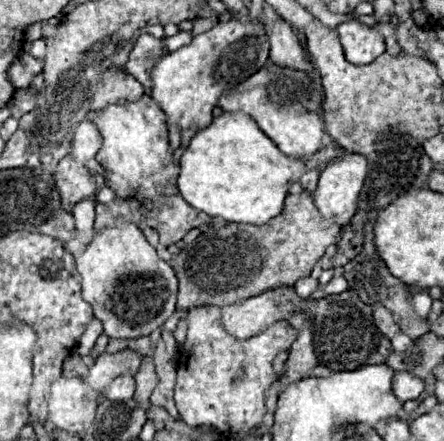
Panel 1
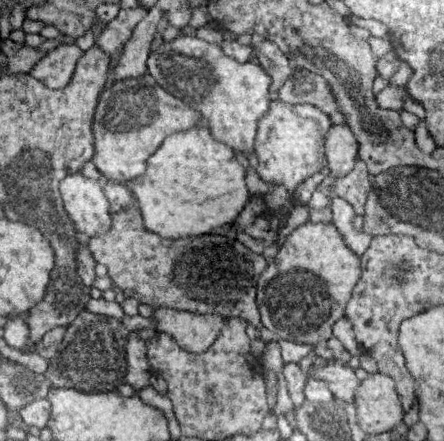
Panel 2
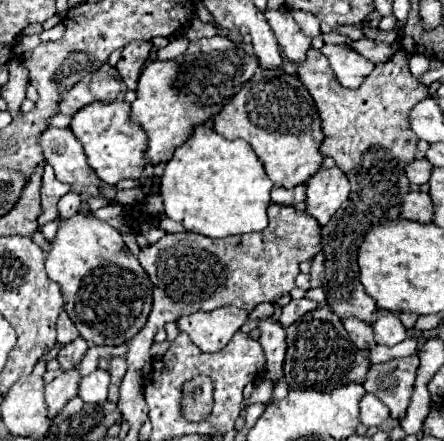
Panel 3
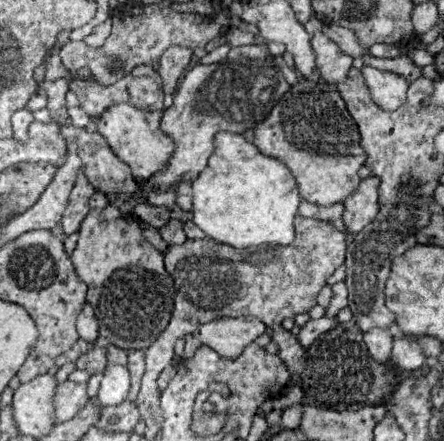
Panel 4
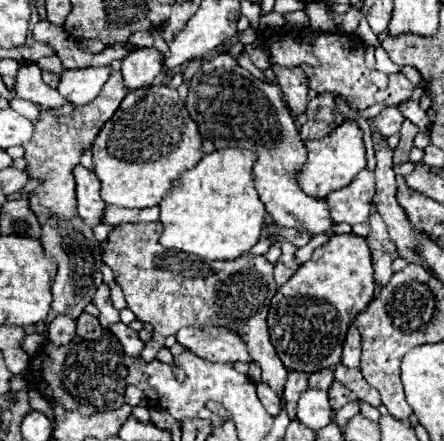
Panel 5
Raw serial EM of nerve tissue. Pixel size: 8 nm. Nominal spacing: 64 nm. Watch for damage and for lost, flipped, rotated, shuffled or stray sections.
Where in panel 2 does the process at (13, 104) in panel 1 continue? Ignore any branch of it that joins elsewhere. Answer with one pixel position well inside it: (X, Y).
(394, 98)

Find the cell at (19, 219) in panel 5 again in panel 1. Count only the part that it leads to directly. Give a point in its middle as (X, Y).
(438, 181)

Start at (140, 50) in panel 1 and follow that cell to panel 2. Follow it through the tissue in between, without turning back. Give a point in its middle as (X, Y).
(274, 62)

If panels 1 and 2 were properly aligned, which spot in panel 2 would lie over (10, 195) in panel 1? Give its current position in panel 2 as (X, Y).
(416, 192)

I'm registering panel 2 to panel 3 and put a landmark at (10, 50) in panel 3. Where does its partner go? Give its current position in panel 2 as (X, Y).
(396, 47)

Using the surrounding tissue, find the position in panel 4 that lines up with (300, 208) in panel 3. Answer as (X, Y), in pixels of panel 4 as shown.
(330, 224)

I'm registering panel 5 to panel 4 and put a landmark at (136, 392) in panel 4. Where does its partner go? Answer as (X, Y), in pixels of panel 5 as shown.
(291, 417)

